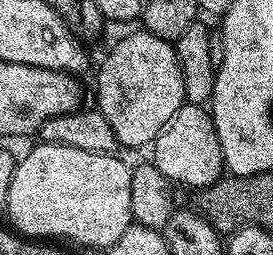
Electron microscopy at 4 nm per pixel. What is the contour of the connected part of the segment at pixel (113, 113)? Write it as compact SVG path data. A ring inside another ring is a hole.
M137 30L131 36L126 36L110 53L106 56L106 61L102 64L102 69L98 72L98 101L96 107L99 112L104 114L104 118L108 118L108 126L112 126L112 134L116 134L119 145L125 148L142 148L153 145L155 138L160 134L160 130L168 123L176 114L176 110L180 110L180 106L186 103L186 95L184 94L184 78L180 74L180 66L178 65L178 56L174 52L174 44L168 40L162 40L156 34L145 30Z

